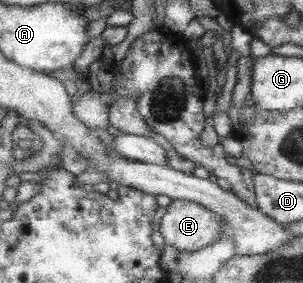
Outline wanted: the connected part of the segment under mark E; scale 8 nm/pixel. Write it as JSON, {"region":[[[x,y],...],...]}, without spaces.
{"region":[[[177,199],[161,218],[160,231],[167,244],[181,251],[201,251],[221,237],[222,217],[201,203]]]}

